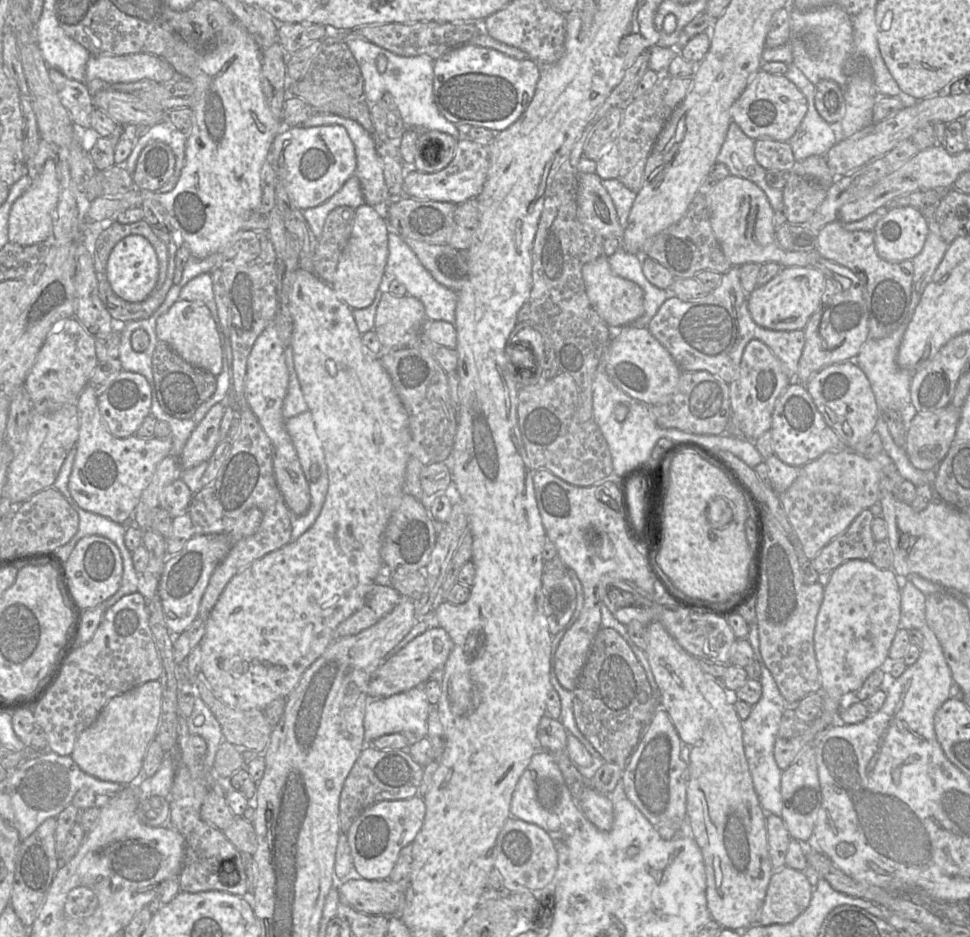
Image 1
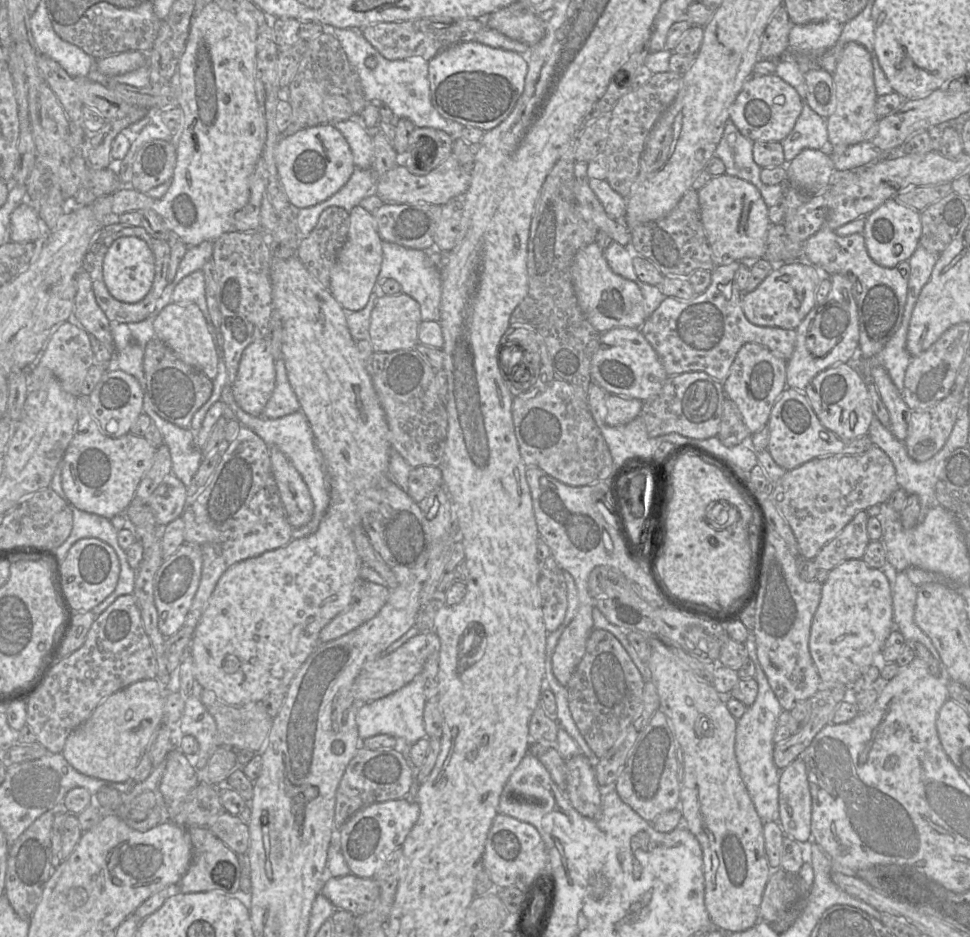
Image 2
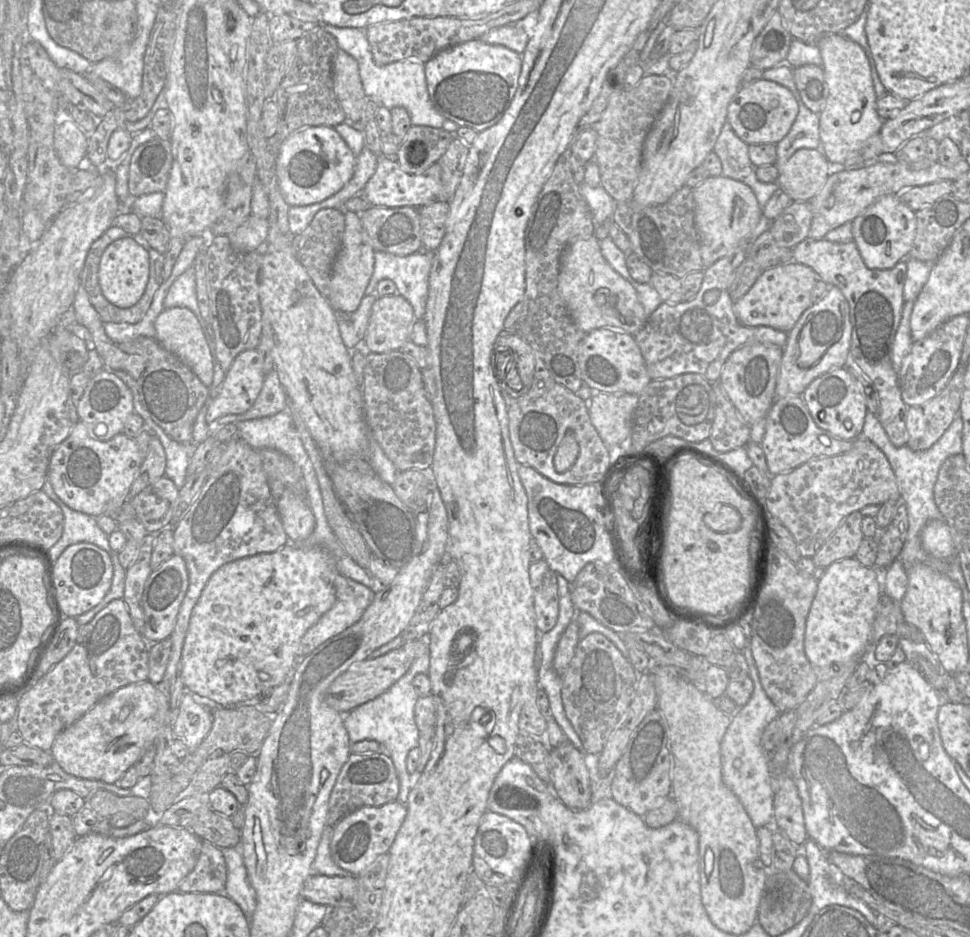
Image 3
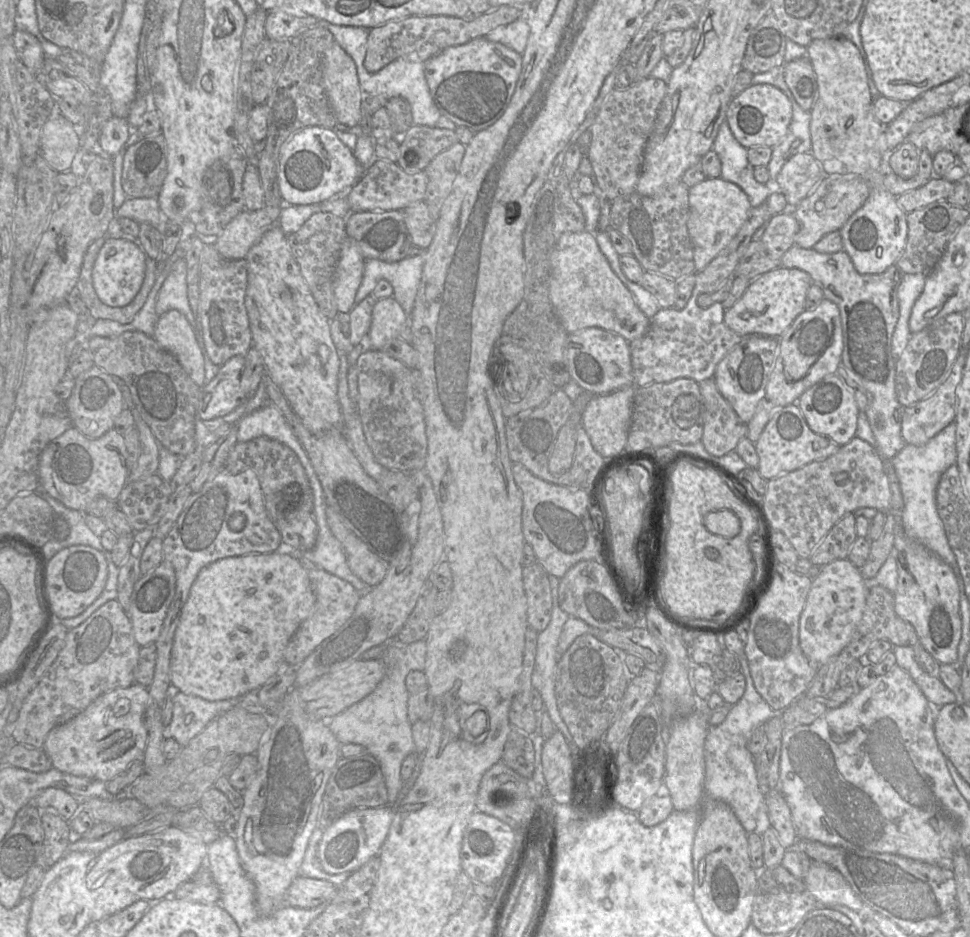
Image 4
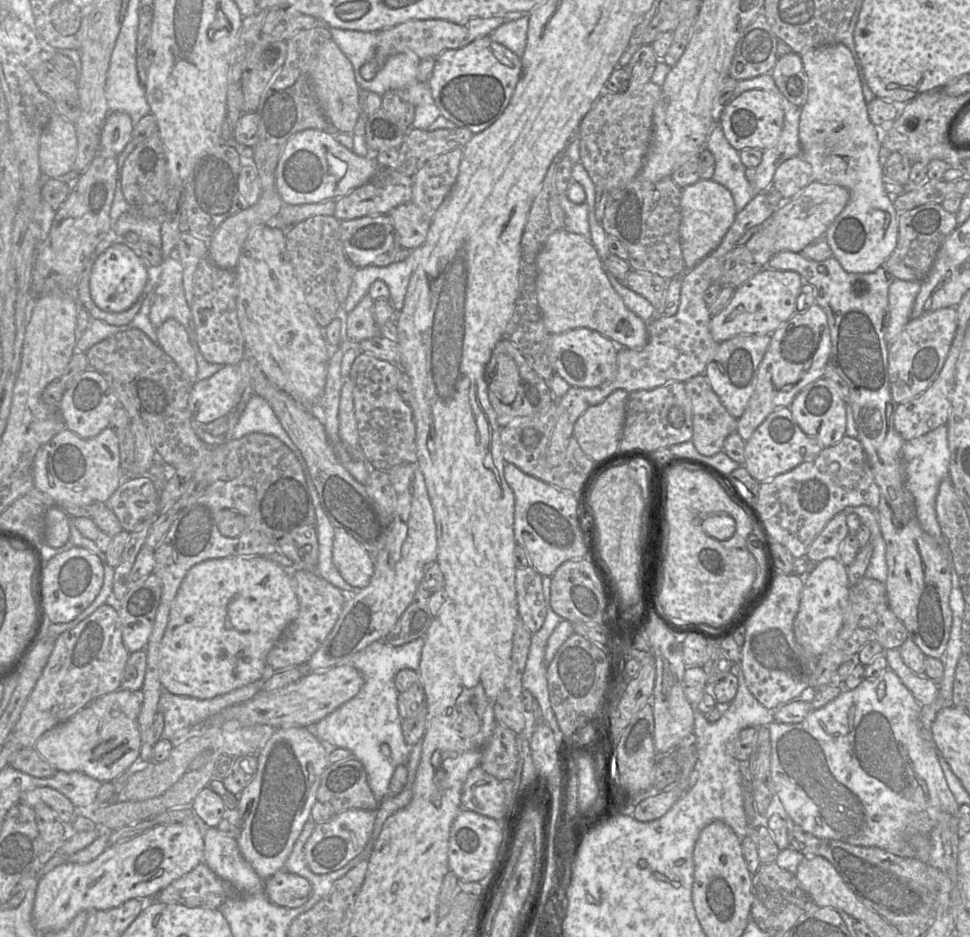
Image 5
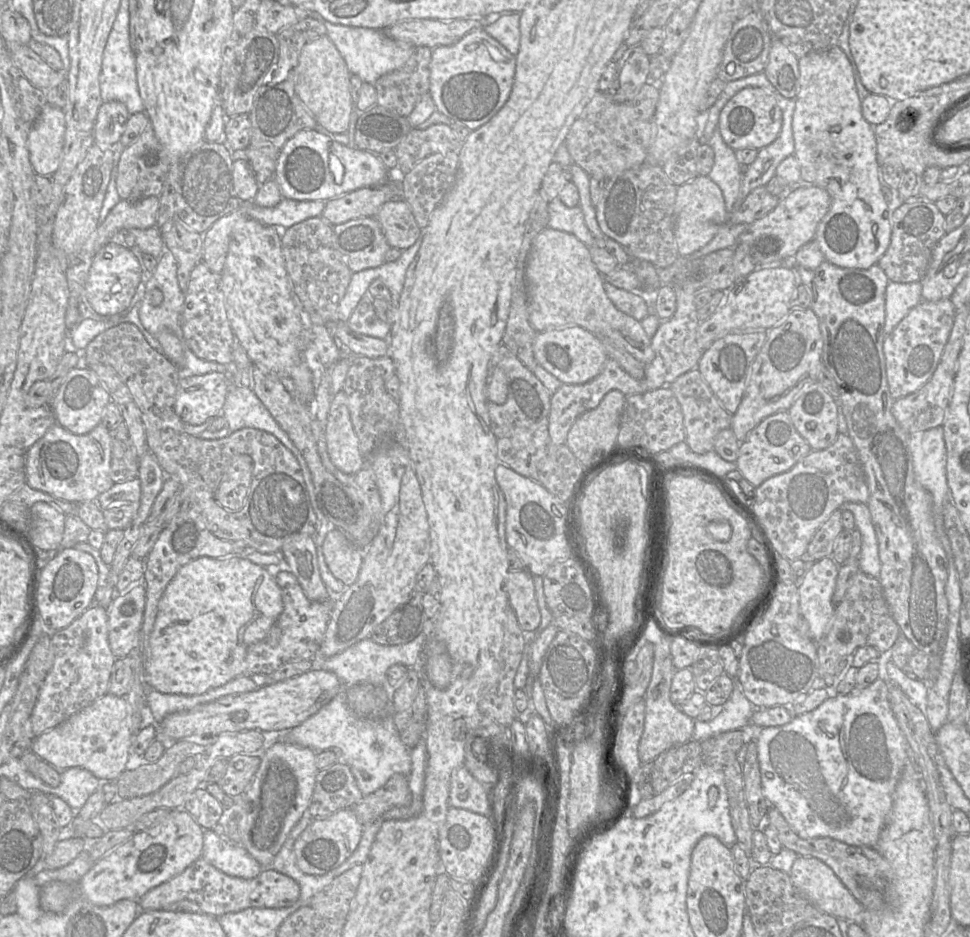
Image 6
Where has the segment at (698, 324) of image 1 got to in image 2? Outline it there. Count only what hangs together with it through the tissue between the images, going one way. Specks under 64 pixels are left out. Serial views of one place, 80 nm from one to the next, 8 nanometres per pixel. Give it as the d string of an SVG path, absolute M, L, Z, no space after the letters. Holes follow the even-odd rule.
M738 261L716 266L711 272L711 283L703 293L690 300L666 297L640 327L642 334L657 353L668 376L702 371L712 378L724 382L739 349L746 343L764 346L786 361L791 358L797 336L794 329L757 326L746 318L741 305L743 293L738 290L735 282L735 275L739 266L740 262Z

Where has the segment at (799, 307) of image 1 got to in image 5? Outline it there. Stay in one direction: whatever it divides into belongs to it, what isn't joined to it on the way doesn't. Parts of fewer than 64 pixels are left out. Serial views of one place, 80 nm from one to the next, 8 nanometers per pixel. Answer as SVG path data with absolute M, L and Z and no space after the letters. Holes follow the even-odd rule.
M763 267L737 287L726 307L711 317L709 328L713 339L720 343L741 334L772 334L797 312L796 301L803 284L803 278L795 271Z

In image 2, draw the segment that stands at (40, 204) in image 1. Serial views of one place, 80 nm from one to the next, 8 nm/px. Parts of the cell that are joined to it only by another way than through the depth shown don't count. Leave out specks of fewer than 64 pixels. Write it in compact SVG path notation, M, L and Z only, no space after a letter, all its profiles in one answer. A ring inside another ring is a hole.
M22 202L10 218L11 242L40 242L51 229L43 225L36 209L28 202Z

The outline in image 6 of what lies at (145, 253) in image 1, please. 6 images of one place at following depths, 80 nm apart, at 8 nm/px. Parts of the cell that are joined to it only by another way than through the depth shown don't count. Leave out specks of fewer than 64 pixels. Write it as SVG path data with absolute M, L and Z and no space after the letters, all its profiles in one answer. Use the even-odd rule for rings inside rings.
M110 241L98 251L92 260L85 285L85 295L96 313L104 316L119 314L130 306L143 278L143 267L132 251Z

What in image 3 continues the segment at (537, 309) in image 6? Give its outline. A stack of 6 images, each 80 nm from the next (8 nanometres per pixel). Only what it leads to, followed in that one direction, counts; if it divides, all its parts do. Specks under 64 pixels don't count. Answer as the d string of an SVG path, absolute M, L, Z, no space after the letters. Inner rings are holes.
M595 236L576 241L564 252L558 292L574 322L585 333L600 328L615 328L635 335L647 321L648 316L636 290L609 265Z

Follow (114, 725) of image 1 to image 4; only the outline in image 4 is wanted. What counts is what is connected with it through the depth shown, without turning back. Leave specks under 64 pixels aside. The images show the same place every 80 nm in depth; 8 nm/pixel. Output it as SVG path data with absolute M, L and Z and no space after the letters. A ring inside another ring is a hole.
M138 683L108 691L96 698L73 719L51 729L42 749L51 759L52 766L61 772L110 781L122 774L134 760L143 758L148 736L144 722L148 700L148 687Z

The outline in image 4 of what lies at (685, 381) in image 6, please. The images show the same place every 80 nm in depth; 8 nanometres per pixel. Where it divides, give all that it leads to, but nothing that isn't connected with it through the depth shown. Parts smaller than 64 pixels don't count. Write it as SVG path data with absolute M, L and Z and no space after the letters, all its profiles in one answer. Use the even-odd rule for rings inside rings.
M715 380L699 382L704 404L703 434L701 442L713 456L723 456L733 451L748 432L729 402L719 392Z

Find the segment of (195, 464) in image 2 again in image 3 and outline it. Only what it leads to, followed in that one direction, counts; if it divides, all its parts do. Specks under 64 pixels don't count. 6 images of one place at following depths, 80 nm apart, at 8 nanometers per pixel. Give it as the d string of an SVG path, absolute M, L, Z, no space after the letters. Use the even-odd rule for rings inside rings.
M136 384L136 391L133 393L134 412L140 415L145 422L145 426L150 428L154 435L156 435L166 453L166 468L165 476L171 479L178 488L181 488L188 476L187 468L190 463L192 454L194 452L195 444L191 443L180 443L169 437L163 429L158 426L149 416L147 411L142 411L140 403L138 401L138 391Z

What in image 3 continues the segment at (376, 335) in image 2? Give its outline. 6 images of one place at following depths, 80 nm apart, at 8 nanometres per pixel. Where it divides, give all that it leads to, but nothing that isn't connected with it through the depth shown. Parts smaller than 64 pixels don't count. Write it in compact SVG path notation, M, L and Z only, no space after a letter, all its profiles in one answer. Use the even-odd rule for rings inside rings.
M401 295L380 296L372 306L364 347L371 353L397 350L410 340L417 319Z

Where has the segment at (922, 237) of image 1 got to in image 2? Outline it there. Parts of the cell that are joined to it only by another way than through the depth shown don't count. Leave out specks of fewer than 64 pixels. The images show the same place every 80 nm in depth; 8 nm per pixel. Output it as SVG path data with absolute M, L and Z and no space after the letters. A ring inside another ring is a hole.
M891 198L866 217L862 234L868 254L875 263L893 268L900 262L909 260L919 246L922 232L920 212Z

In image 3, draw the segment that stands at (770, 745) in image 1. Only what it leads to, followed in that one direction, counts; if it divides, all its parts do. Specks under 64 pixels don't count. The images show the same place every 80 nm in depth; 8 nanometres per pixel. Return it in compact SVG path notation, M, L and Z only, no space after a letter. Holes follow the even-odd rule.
M750 645L742 650L753 681L754 691L746 705L739 708L723 736L720 745L722 778L725 785L737 796L753 825L760 828L767 824L775 826L774 791L771 785L769 754L761 745L765 727L781 713L765 693L759 678Z

